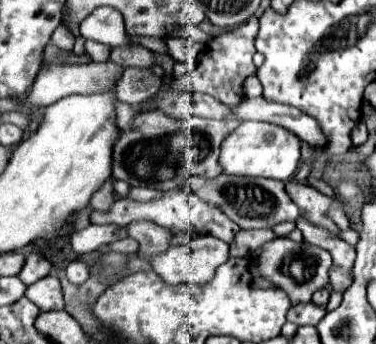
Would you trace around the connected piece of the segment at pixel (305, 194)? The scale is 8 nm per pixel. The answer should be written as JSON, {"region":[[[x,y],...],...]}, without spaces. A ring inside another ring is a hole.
{"region":[[[287,183],[287,193],[291,195],[291,199],[299,205],[299,209],[307,211],[307,219],[315,221],[317,225],[327,227],[331,233],[337,231],[337,225],[327,217],[327,211],[335,205],[331,199],[327,199],[321,191],[307,187],[307,185],[295,185],[295,183]]]}

